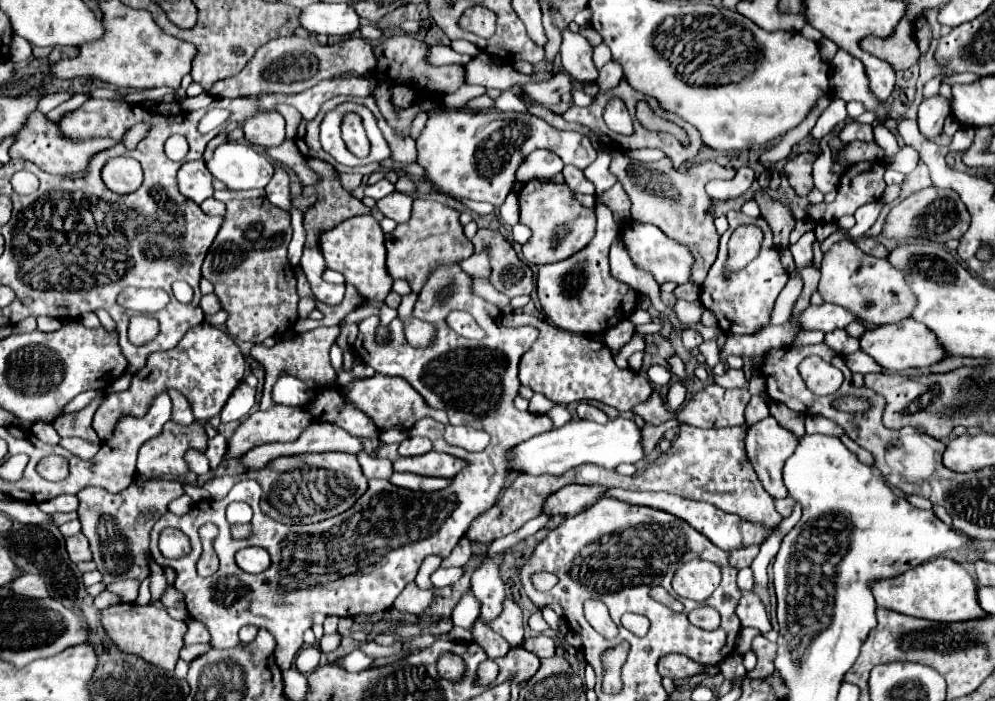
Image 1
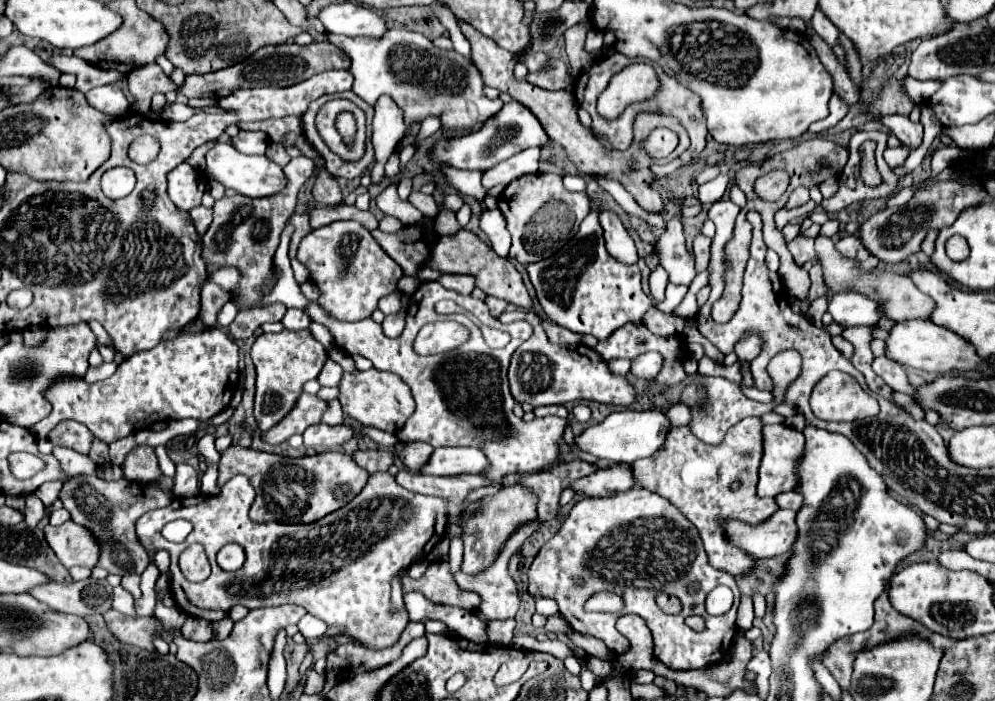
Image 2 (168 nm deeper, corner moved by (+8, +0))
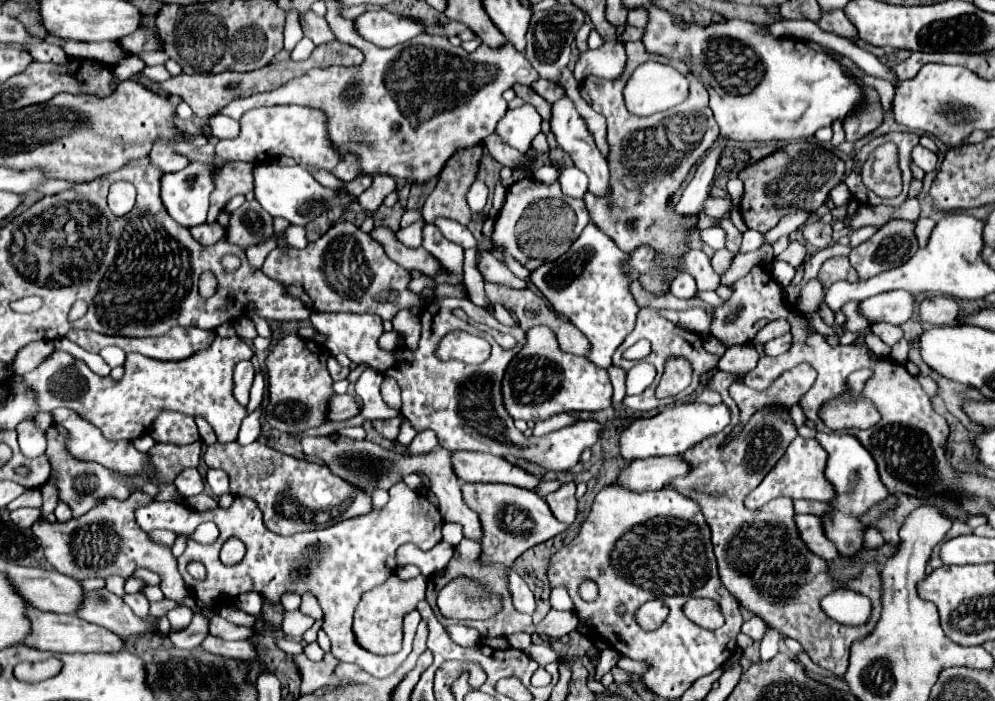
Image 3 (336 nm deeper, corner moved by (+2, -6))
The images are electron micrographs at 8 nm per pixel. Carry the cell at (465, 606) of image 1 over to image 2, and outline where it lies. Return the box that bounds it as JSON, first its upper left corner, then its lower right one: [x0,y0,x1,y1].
[449,537,463,575]

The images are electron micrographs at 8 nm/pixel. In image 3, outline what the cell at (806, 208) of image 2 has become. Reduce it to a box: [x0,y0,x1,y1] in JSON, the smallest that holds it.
[738,229,766,253]

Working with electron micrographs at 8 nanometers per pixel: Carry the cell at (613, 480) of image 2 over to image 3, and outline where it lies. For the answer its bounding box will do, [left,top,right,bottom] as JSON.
[619,457,691,491]

